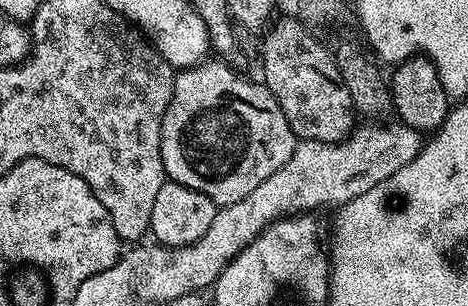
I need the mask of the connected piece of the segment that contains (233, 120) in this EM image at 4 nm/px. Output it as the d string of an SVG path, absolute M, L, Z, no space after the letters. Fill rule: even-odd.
M203 61L197 67L187 67L179 70L174 77L172 101L168 101L168 109L162 118L162 136L160 149L162 150L162 164L166 170L169 182L188 185L188 189L196 189L204 193L219 209L232 205L260 181L272 177L288 157L292 157L292 149L300 141L292 133L292 125L288 125L288 117L280 109L276 97L261 81L253 83L242 75L233 71L233 66L222 61Z

